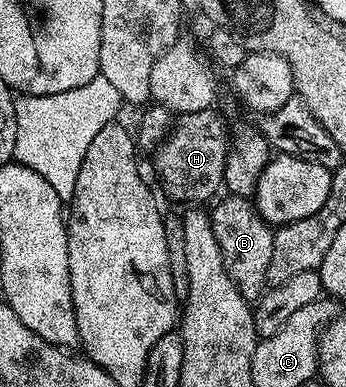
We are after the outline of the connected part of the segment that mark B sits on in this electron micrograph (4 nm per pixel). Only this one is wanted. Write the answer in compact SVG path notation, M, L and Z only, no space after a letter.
M220 197L210 207L209 213L213 236L217 238L221 252L221 260L225 260L225 268L233 284L241 292L241 296L247 302L254 303L264 293L267 286L267 273L269 272L269 260L273 257L275 230L246 198Z

